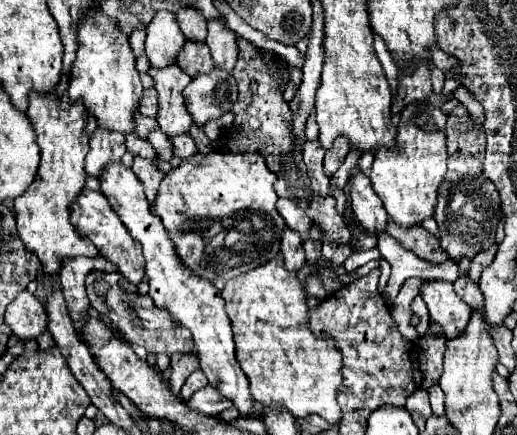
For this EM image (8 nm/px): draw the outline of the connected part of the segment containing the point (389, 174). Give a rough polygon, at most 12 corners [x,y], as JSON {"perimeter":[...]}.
{"perimeter":[[404,106],[372,186],[402,228],[434,216],[446,174],[436,106]]}

